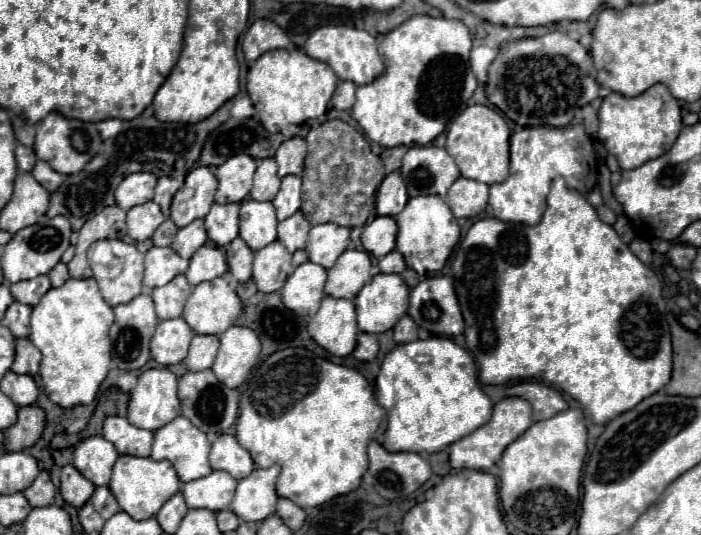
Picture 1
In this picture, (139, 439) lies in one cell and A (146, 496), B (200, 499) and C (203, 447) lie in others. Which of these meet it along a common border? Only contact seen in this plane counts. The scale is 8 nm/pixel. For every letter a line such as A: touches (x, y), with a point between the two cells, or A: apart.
A: touches (134, 455)
B: apart
C: touches (151, 443)

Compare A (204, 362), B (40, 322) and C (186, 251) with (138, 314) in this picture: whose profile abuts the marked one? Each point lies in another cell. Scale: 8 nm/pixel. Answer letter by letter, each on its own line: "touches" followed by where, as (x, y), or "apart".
A: apart
B: touches (111, 338)
C: apart

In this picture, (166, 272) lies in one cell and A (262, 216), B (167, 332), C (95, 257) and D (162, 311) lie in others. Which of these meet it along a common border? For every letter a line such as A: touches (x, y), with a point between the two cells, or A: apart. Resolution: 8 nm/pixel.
A: apart
B: apart
C: touches (144, 270)
D: touches (168, 282)

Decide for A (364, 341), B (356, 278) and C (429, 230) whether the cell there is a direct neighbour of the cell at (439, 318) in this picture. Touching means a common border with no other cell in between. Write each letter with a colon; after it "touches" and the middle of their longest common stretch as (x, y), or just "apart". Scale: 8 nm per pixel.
A: apart
B: apart
C: touches (431, 274)

